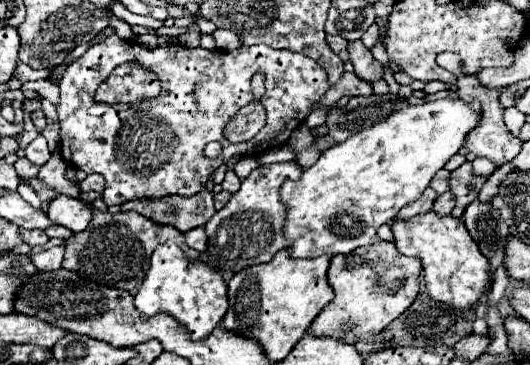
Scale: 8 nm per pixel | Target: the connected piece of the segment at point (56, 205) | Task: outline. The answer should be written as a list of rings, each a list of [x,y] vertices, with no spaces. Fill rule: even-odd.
[[[56,195],[50,203],[48,203],[48,219],[52,219],[52,223],[62,225],[74,233],[84,231],[90,223],[92,217],[92,205],[84,203],[82,199],[72,199],[66,195]]]

